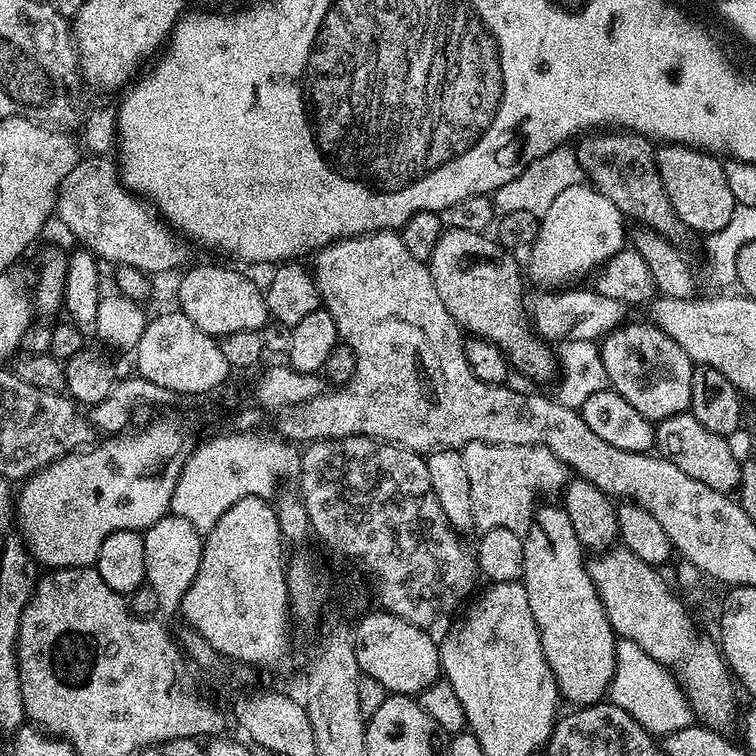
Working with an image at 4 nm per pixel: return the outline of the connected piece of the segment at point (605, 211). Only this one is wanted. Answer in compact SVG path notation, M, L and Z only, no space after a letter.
M581 182L574 186L570 186L569 189L566 189L559 194L558 197L554 198L552 202L550 202L549 209L539 217L539 228L537 230L537 234L535 238L533 238L530 247L527 249L528 253L528 270L526 266L526 272L532 275L532 280L534 283L533 285L539 286L541 289L544 290L560 290L563 289L565 286L572 286L575 285L577 282L575 280L580 280L583 276L591 277L593 273L597 270L604 267L604 264L607 263L612 256L618 254L620 251L626 248L626 232L624 236L624 224L626 225L626 217L620 213L618 210L618 206L614 206L614 202L612 199L608 197L607 194L589 186L587 183Z

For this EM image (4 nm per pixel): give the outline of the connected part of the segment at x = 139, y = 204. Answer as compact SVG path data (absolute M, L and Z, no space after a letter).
M77 162L60 184L55 215L58 220L60 216L61 222L81 240L79 243L85 249L105 263L134 267L154 276L168 272L178 264L189 263L189 245L177 239L141 197L121 184L113 165L111 168L108 164Z

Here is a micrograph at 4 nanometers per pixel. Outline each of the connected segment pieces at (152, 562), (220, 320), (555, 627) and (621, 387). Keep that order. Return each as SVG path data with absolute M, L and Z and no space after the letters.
M166 515L143 531L146 557L145 581L158 595L159 613L175 615L181 598L194 580L201 565L203 537L190 522L181 516Z
M200 264L197 268L189 267L184 277L180 280L180 304L178 304L179 311L186 314L186 318L190 318L190 322L194 322L194 326L198 326L198 330L202 330L208 336L222 337L226 334L234 334L238 330L254 330L255 332L260 332L264 325L269 323L270 317L268 315L268 304L264 301L264 292L251 280L248 276L243 276L240 272L235 272L232 268L223 268L220 264Z
M559 503L537 507L532 513L532 525L522 537L524 541L524 575L522 583L530 604L530 614L538 626L542 642L542 654L550 666L560 695L572 706L587 706L601 703L608 687L612 685L612 675L616 669L617 635L604 613L600 596L588 573L585 549L580 547L578 534L570 526L570 518Z
M651 322L621 324L620 327L603 337L600 353L602 362L606 366L609 385L619 396L626 398L626 402L630 402L630 406L634 406L634 410L638 410L638 414L642 414L647 420L659 422L671 416L679 416L681 412L689 411L690 382L694 367L692 359L678 345L671 343L668 335L655 324Z

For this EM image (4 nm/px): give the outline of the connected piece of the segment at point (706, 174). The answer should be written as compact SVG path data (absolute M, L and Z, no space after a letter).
M664 144L655 149L656 169L660 172L660 181L670 200L672 213L684 223L685 229L703 234L722 230L734 214L737 202L730 194L726 183L723 163L713 153L698 148L689 148L686 144Z

